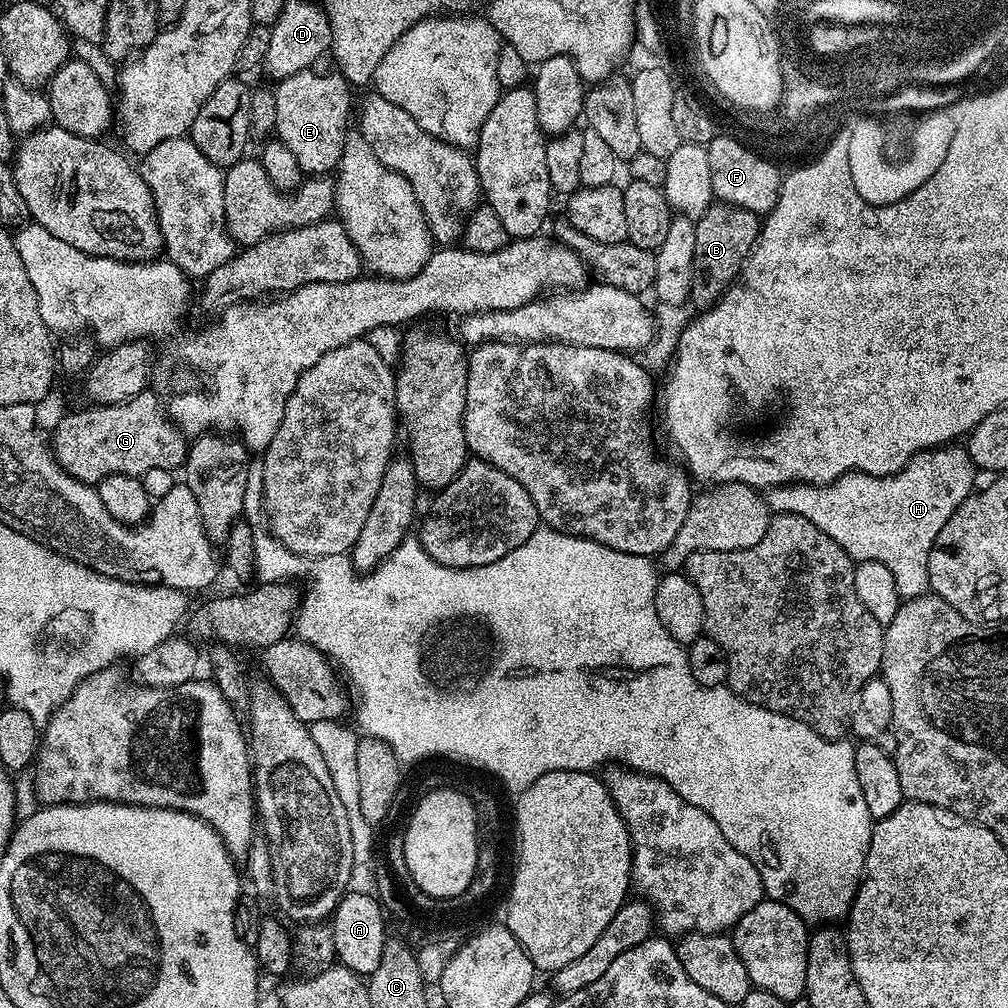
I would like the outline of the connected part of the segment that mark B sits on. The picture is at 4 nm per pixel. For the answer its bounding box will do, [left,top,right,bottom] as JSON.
[690,202,762,309]

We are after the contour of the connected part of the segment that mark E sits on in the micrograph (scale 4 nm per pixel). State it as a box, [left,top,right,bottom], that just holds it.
[275,70,352,177]

